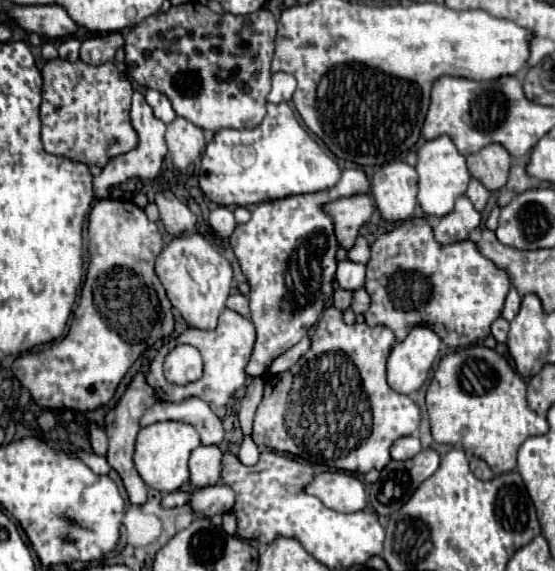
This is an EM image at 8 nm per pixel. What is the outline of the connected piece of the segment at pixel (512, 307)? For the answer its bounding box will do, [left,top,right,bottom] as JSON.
[502,287,520,321]

